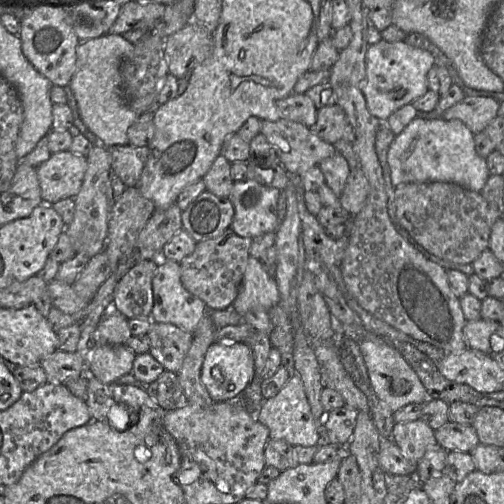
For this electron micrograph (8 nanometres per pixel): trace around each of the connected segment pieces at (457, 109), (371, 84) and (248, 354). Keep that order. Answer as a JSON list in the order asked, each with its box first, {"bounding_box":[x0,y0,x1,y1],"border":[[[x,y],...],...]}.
[{"bounding_box":[442,96,499,135],"border":[[[465,96],[463,100],[443,111],[442,119],[461,121],[475,135],[497,117],[499,105],[494,98]]]},{"bounding_box":[360,40,434,122],"border":[[[380,40],[370,45],[366,54],[365,77],[360,82],[369,112],[385,122],[393,112],[423,96],[429,90],[427,74],[434,64],[430,52],[405,41]]]},{"bounding_box":[201,342,254,402],"border":[[[215,342],[208,348],[201,381],[214,402],[238,399],[254,376],[254,358],[248,344]]]}]

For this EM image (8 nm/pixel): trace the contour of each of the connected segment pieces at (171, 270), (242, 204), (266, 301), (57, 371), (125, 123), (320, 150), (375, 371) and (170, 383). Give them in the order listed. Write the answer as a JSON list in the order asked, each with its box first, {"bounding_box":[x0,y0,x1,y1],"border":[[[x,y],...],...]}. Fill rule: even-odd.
[{"bounding_box":[152,260,207,333],"border":[[[158,260],[152,280],[152,322],[175,325],[193,333],[207,314],[205,303],[190,293],[181,282],[180,264],[172,260]]]},{"bounding_box":[228,180,281,239],"border":[[[254,180],[236,181],[228,196],[234,206],[230,228],[240,237],[254,239],[280,226],[277,204],[281,191]]]},{"bounding_box":[232,256,280,316],"border":[[[250,256],[237,297],[232,303],[235,310],[241,316],[253,308],[269,311],[280,303],[280,299],[276,280],[269,276],[260,260]]]},{"bounding_box":[40,351,86,383],"border":[[[55,351],[45,357],[40,366],[44,369],[48,382],[64,383],[68,378],[86,374],[86,362],[77,352]]]},{"bounding_box":[69,34,138,148],"border":[[[105,34],[81,41],[76,47],[76,71],[69,86],[77,101],[80,118],[105,148],[127,145],[128,128],[138,114],[129,108],[121,91],[120,67],[123,60],[134,50],[134,44],[117,34]]]},{"bounding_box":[261,119,335,174],"border":[[[287,119],[262,120],[261,133],[279,156],[280,164],[289,174],[304,172],[335,154],[332,144],[320,139],[310,128]]]},{"bounding_box":[358,334,429,412],"border":[[[371,334],[358,343],[368,378],[377,396],[394,412],[411,403],[425,403],[429,397],[419,377],[402,355],[382,337]]]},{"bounding_box":[146,371,188,410],"border":[[[164,371],[154,382],[146,386],[148,395],[164,410],[182,408],[188,404],[176,373]]]}]

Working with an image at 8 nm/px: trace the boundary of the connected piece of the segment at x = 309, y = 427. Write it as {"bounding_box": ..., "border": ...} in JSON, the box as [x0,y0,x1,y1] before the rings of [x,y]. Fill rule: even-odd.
{"bounding_box":[255,372,324,446],"border":[[[296,372],[274,397],[263,401],[255,418],[269,429],[270,439],[285,440],[292,446],[318,446],[324,440],[312,416],[302,379]]]}

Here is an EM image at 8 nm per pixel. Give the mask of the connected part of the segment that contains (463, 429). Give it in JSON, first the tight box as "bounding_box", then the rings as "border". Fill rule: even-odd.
{"bounding_box":[435,422,479,453],"border":[[[447,422],[435,430],[437,444],[446,451],[470,453],[479,443],[479,437],[472,425]]]}

